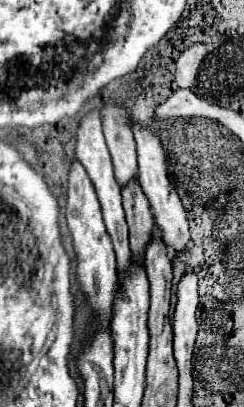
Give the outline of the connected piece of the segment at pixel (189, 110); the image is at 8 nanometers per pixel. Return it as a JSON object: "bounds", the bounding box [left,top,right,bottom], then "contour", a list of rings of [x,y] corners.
{"bounds":[156,89,222,123],"contour":[[[178,89],[170,99],[156,107],[156,117],[208,117],[220,123],[222,107],[208,103],[190,89]]]}

